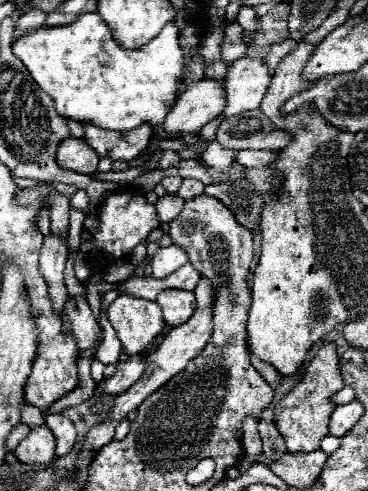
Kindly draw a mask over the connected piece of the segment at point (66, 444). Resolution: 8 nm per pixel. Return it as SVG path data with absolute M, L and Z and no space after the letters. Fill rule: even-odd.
M47 414L45 416L45 424L51 428L55 440L57 440L57 456L65 456L73 450L75 440L77 440L77 432L75 426L69 418L65 418L63 414Z

